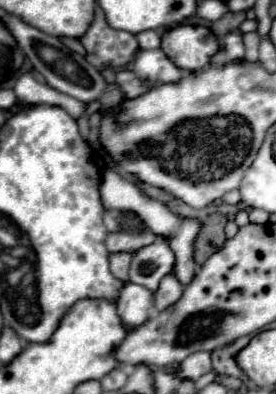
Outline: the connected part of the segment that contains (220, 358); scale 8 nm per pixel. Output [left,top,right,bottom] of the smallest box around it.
[212,337,250,377]

